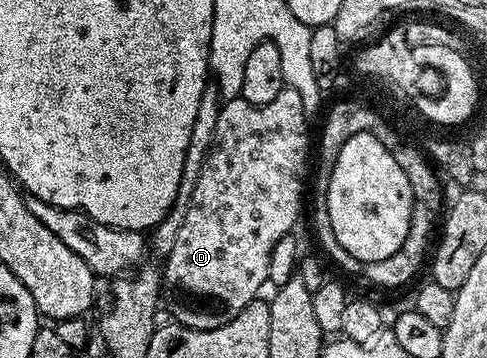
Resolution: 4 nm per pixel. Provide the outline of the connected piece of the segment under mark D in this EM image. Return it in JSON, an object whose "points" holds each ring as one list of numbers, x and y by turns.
{"points":[[286,87,279,91,276,99,271,99,271,103,266,105,252,105,247,103,241,96,228,98,222,104,219,123,215,123,215,135,213,136,213,146,209,148,209,153,205,156,203,171,199,171,199,183,195,183,195,191,191,195,191,203,187,215,183,219,183,227,179,227,179,235,175,239,175,247,171,247,169,256,163,261,163,281,166,286,174,285,177,289,182,289,185,293,190,293,193,297,206,297,209,301,218,301,223,308,229,309,230,314,238,313,247,303,258,300,261,288,266,288,269,276,267,267,271,264,271,251,283,235,294,232,293,224,297,221,297,216,301,213,301,196,305,193,305,160,309,157,309,121,303,99,299,91]]}

